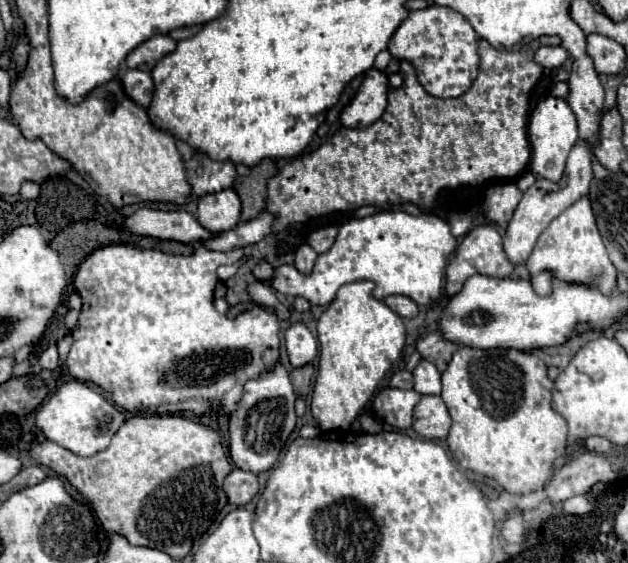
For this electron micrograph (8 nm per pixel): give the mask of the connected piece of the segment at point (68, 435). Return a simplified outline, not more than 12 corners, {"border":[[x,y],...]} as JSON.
{"border":[[81,381],[35,413],[49,441],[81,457],[107,449],[125,419]]}

